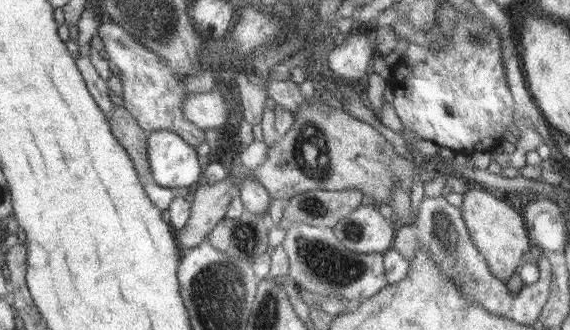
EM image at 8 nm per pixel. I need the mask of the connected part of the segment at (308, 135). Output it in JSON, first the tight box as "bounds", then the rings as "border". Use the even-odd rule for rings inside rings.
{"bounds":[252,103,418,207],"border":[[[310,103],[302,107],[293,117],[295,122],[291,129],[284,136],[278,136],[275,145],[268,149],[267,160],[252,171],[253,179],[257,179],[261,187],[269,191],[271,198],[288,201],[294,195],[311,189],[325,191],[357,189],[362,191],[365,197],[371,197],[378,207],[390,203],[397,179],[401,186],[411,187],[418,162],[399,155],[391,141],[377,132],[373,126],[351,116],[345,110],[328,106],[326,103]]]}

